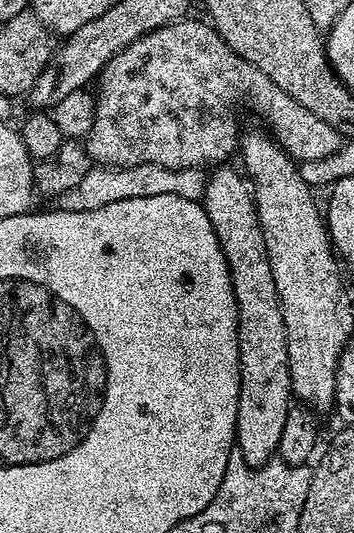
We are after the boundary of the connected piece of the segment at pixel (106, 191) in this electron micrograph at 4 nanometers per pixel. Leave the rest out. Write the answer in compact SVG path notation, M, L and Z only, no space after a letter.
M95 164L92 165L89 172L85 172L81 184L77 184L77 188L71 190L65 206L68 210L92 210L93 208L105 208L105 204L113 204L116 200L131 200L133 196L165 196L166 194L185 196L185 200L193 200L198 203L202 199L205 187L207 187L207 178L204 171L199 168L174 170L153 164L141 164L140 166Z

